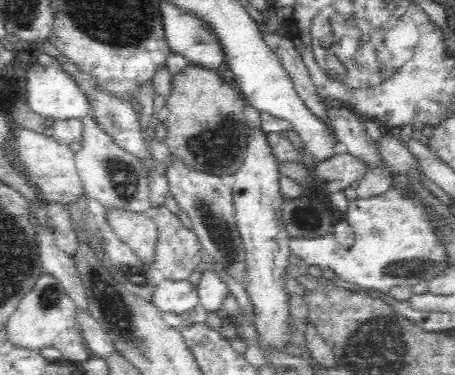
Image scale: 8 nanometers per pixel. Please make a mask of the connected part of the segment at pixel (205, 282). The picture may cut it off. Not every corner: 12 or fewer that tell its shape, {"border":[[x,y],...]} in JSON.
{"border":[[212,267],[201,268],[199,306],[224,313],[229,290]]}

